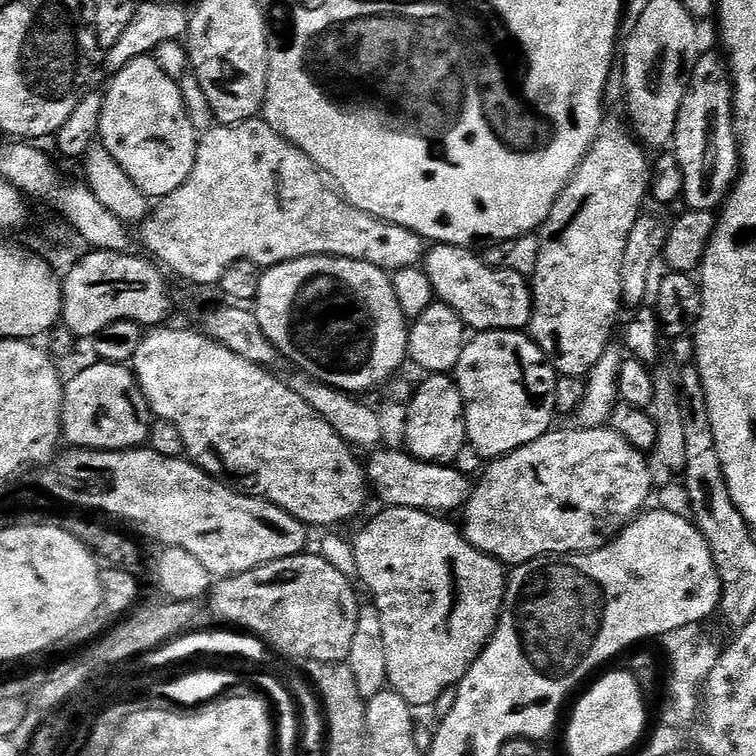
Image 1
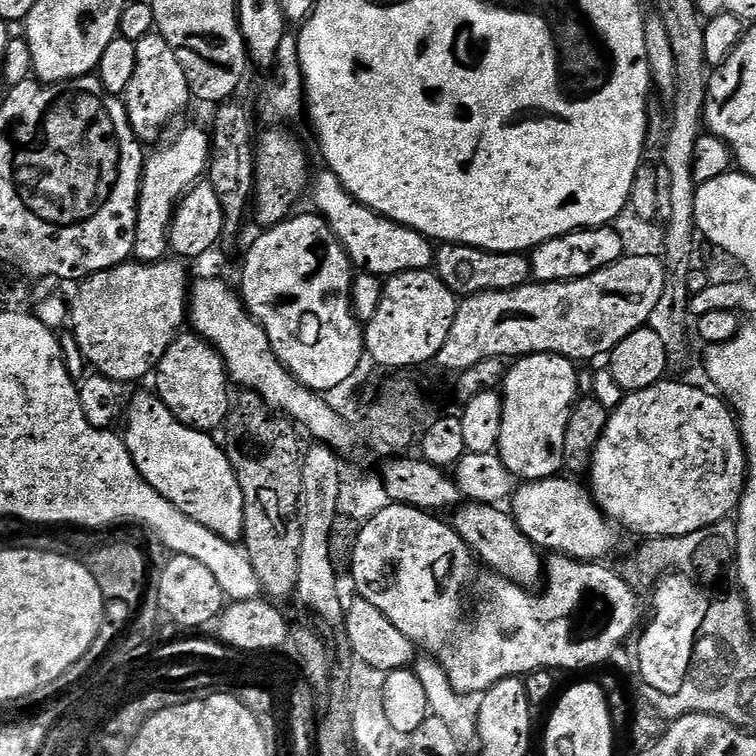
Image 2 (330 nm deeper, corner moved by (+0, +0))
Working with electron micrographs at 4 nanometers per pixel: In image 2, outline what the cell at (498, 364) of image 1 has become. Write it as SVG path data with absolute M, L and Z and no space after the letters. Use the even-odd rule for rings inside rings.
M522 356L504 373L502 430L498 455L517 481L549 480L564 468L563 442L572 407L578 400L578 368L564 356Z

